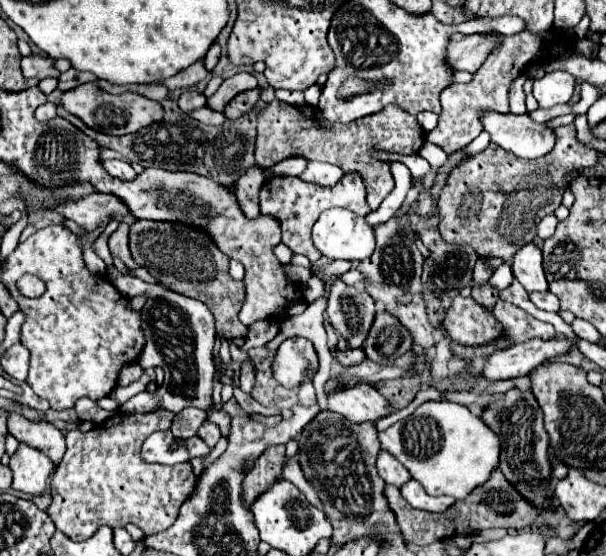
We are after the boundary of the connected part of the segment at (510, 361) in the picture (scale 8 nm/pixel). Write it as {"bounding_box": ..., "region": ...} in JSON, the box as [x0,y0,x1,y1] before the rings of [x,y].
{"bounding_box":[479,339,571,383],"region":[[[533,339],[521,345],[513,345],[513,349],[503,349],[487,357],[479,377],[487,383],[495,383],[501,379],[517,379],[521,375],[527,375],[539,363],[551,361],[551,357],[567,353],[569,349],[571,349],[571,343],[567,339],[563,341]]]}

